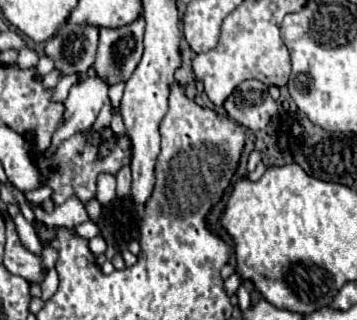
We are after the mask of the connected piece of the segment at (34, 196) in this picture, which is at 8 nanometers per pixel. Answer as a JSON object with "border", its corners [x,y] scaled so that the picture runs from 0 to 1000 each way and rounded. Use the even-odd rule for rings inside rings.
{"border":[[[112,578],[106,591],[90,591],[90,597],[73,597],[67,603],[67,616],[84,628],[84,634],[118,634],[118,628],[129,628],[129,622],[140,622],[140,584],[129,584],[129,578]]]}

